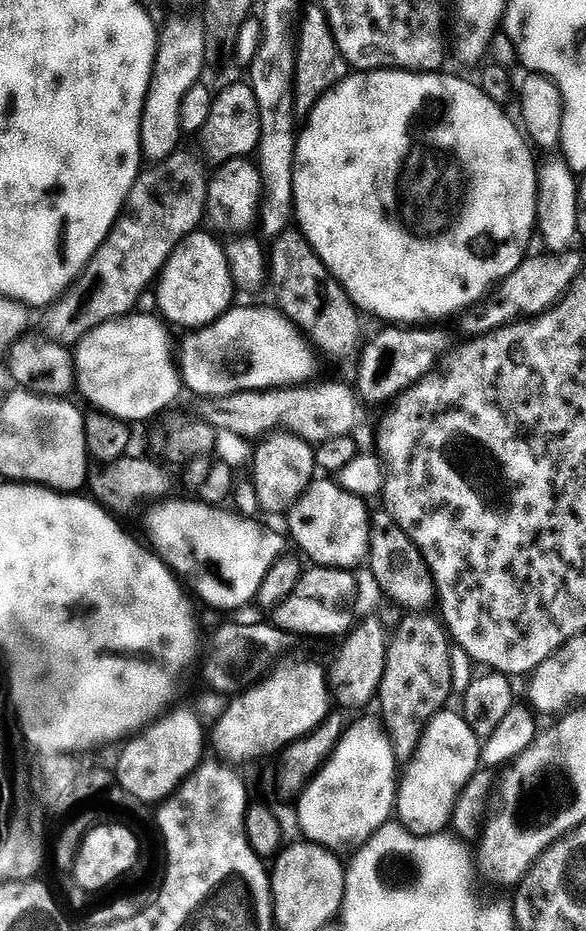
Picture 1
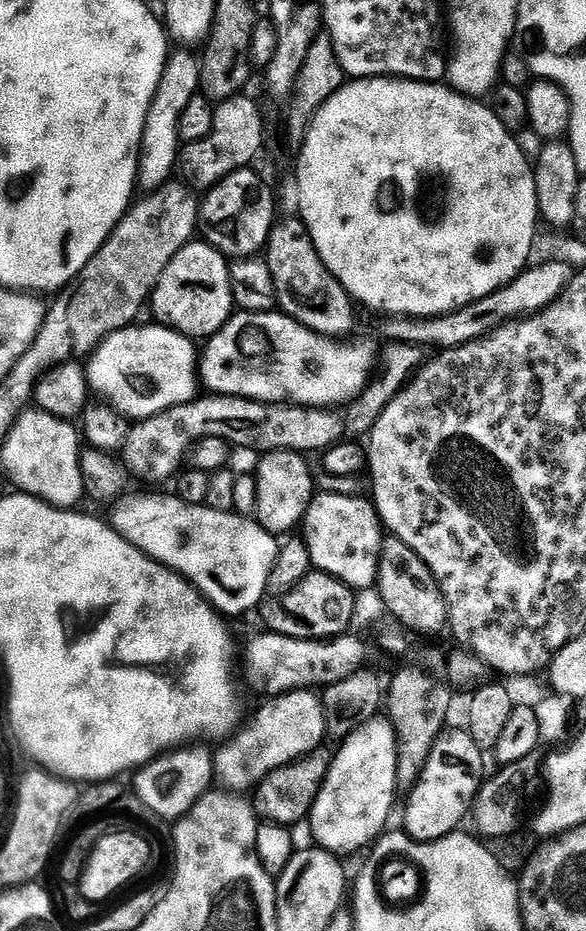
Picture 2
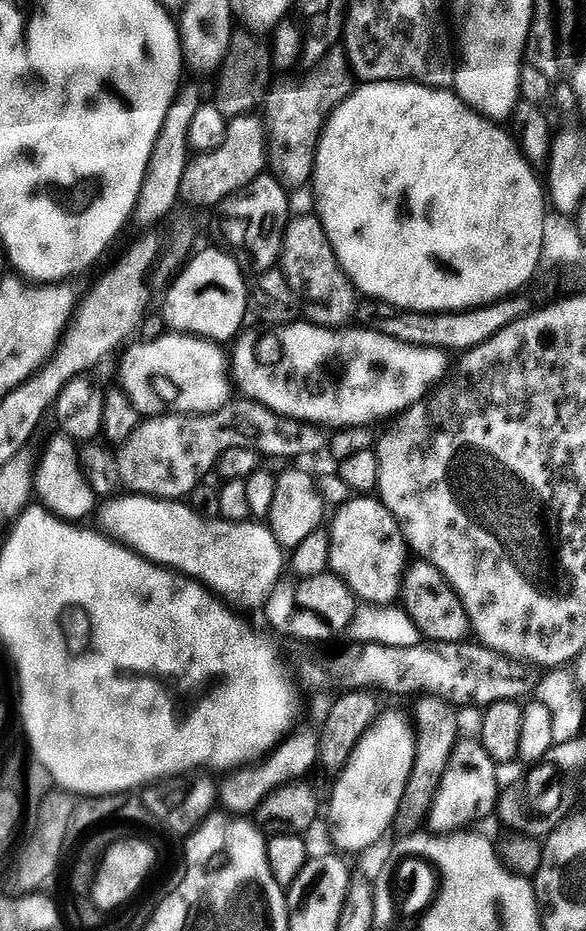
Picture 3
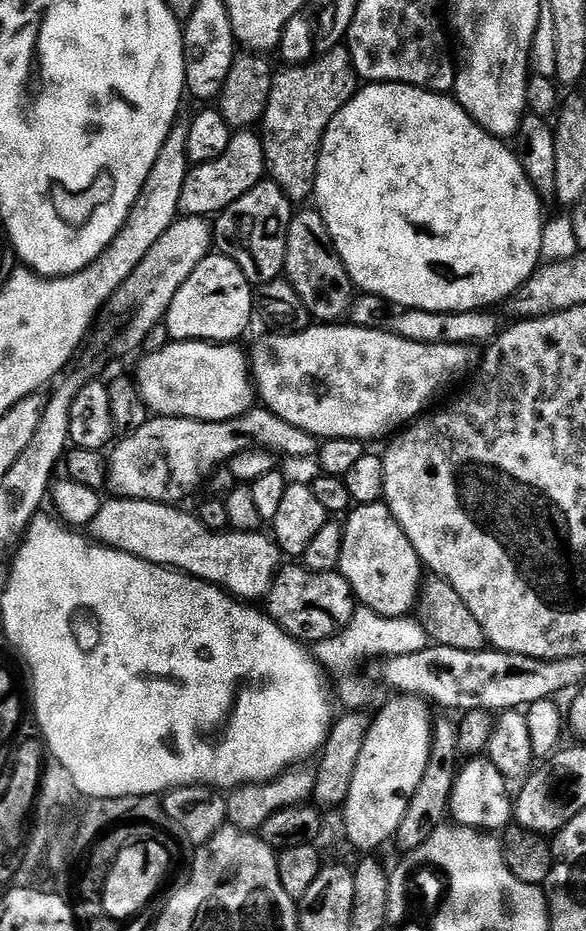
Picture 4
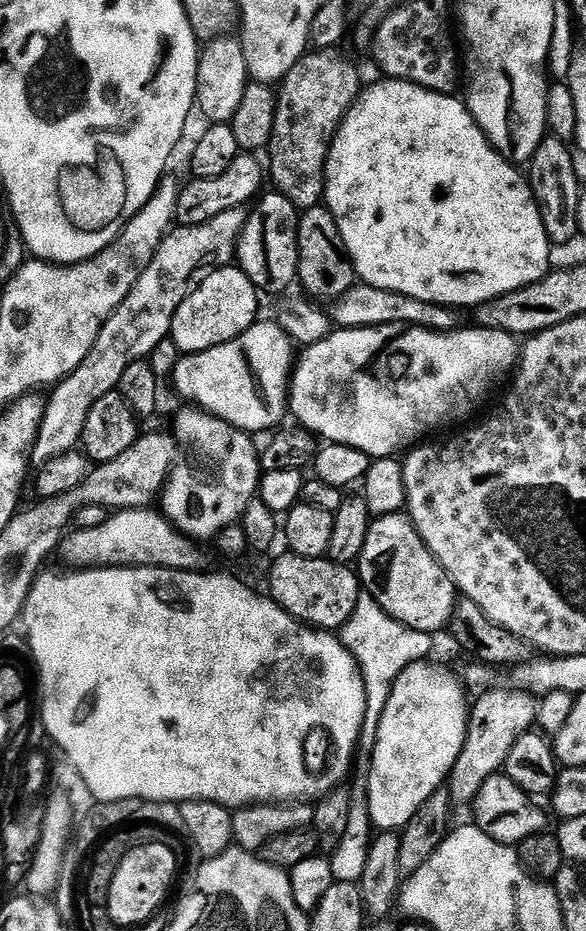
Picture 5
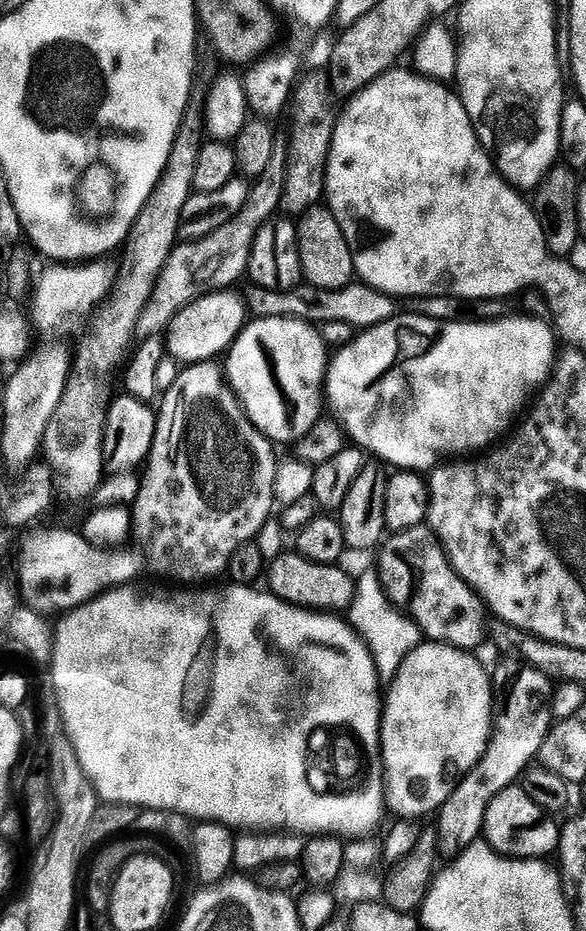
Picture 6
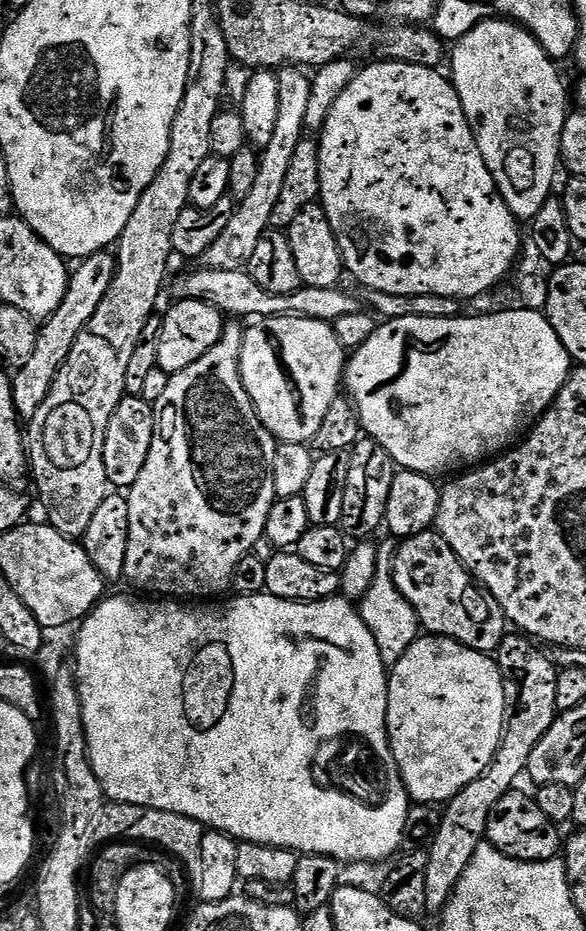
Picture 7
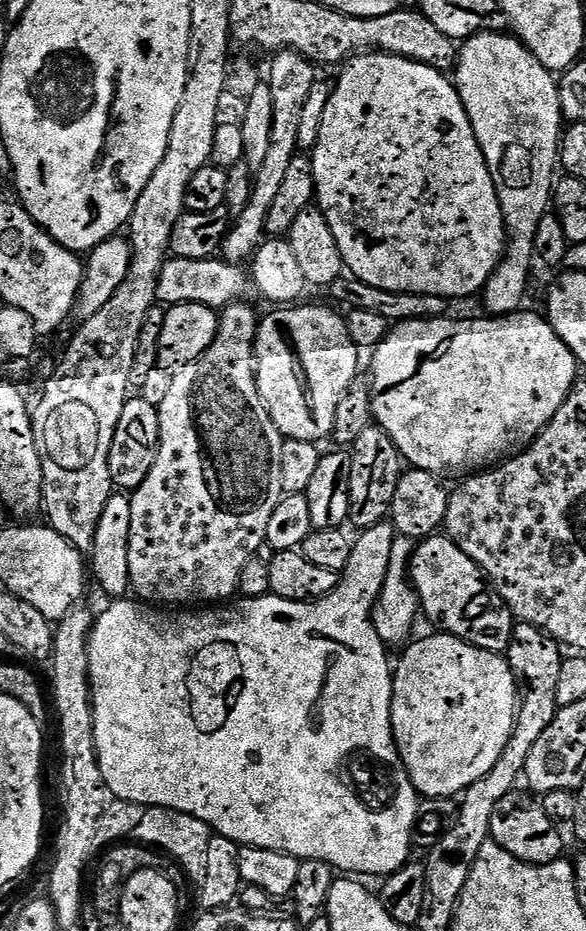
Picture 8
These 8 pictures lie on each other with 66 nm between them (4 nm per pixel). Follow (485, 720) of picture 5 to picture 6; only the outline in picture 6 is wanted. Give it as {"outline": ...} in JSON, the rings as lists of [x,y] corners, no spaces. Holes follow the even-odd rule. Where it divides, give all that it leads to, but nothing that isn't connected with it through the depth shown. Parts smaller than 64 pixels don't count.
{"outline":[[[525,667],[523,671],[517,674],[516,681],[509,686],[504,705],[495,709],[488,749],[483,758],[465,776],[460,777],[450,798],[446,798],[446,802],[440,807],[440,821],[435,821],[434,827],[438,833],[438,848],[441,853],[458,854],[481,839],[490,802],[498,794],[509,791],[523,777],[525,769],[539,757],[542,742],[553,727],[550,707],[553,681],[536,668]]]}

